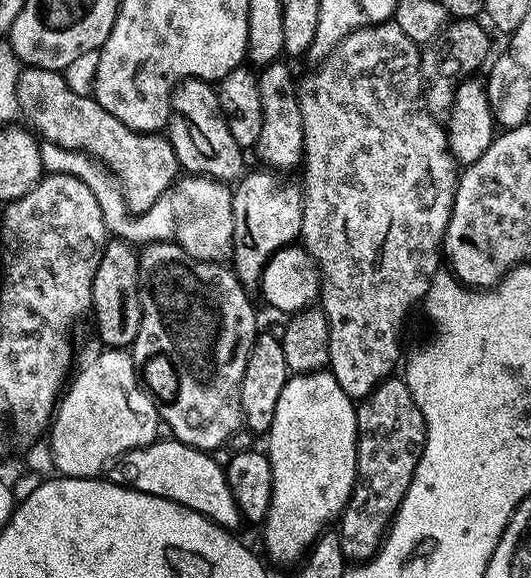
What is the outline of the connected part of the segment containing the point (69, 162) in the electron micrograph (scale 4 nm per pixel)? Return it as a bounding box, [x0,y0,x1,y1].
[43,144,177,244]

